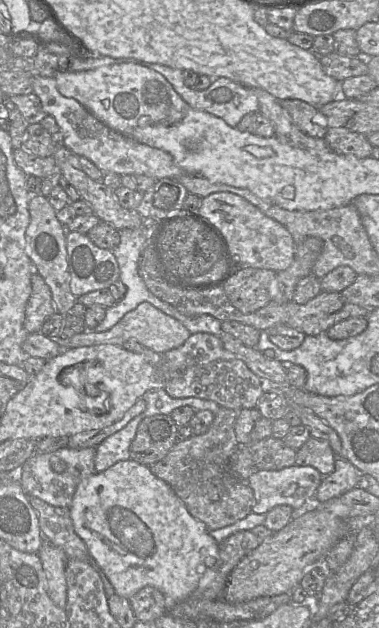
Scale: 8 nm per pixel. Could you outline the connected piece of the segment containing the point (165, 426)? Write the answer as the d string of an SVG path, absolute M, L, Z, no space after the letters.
M169 415L143 419L130 448L130 459L147 466L163 459L177 443L177 425Z

